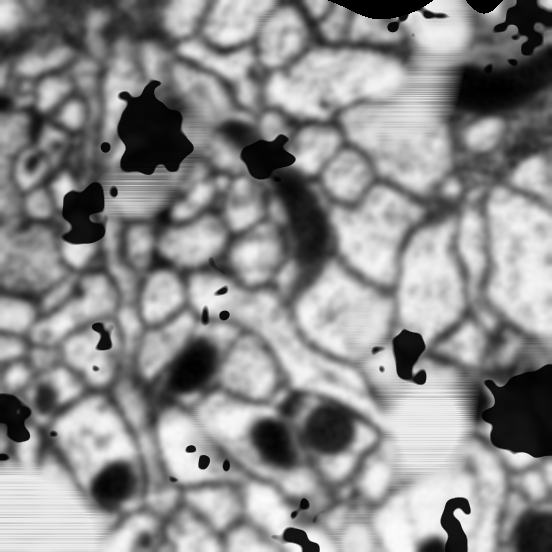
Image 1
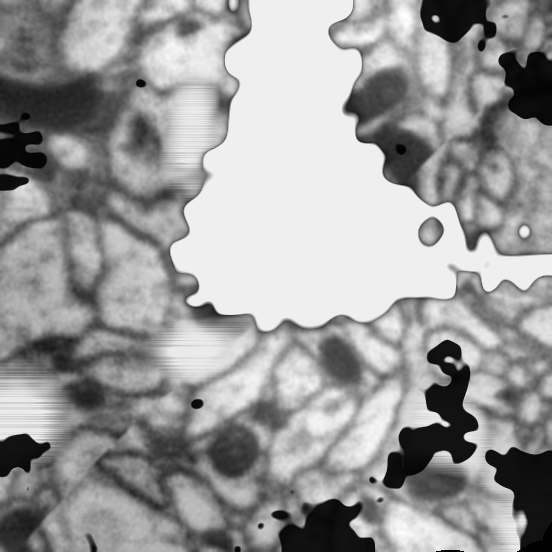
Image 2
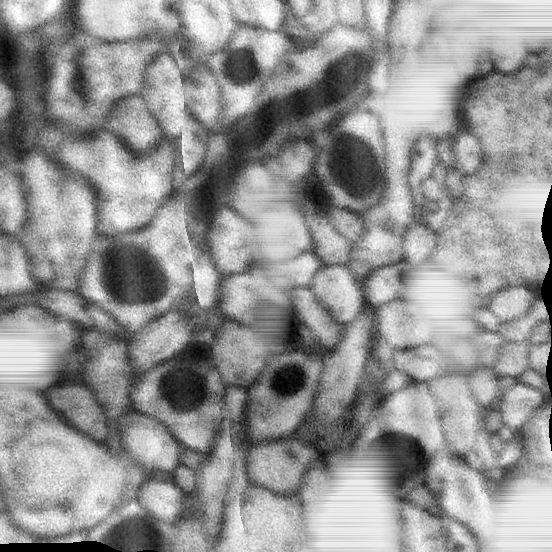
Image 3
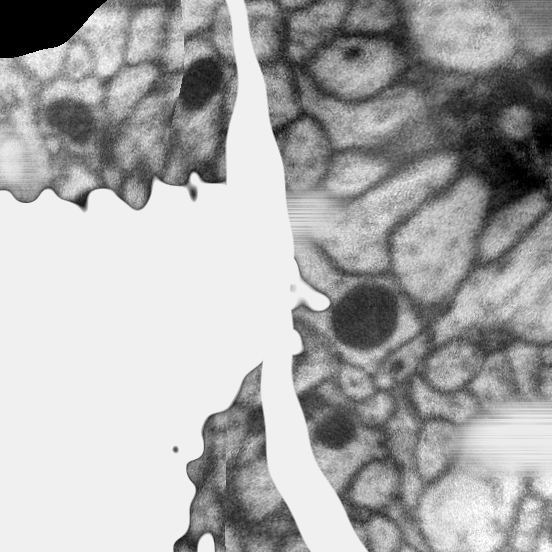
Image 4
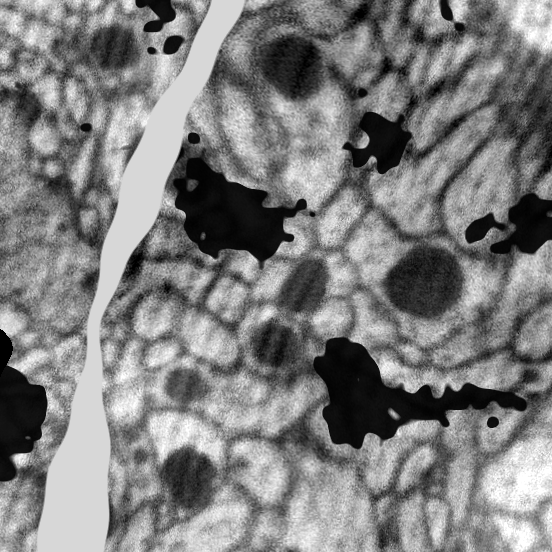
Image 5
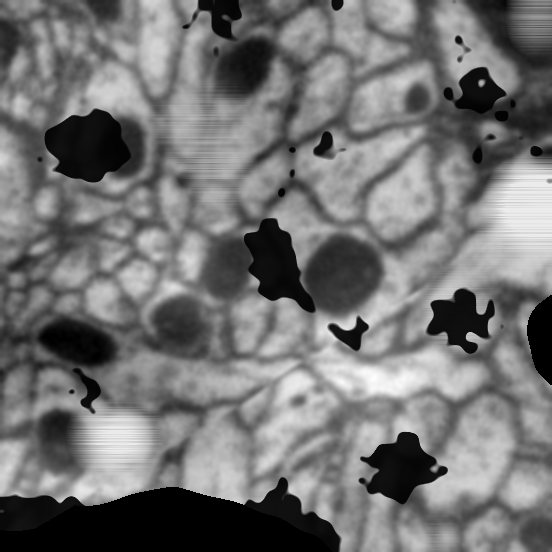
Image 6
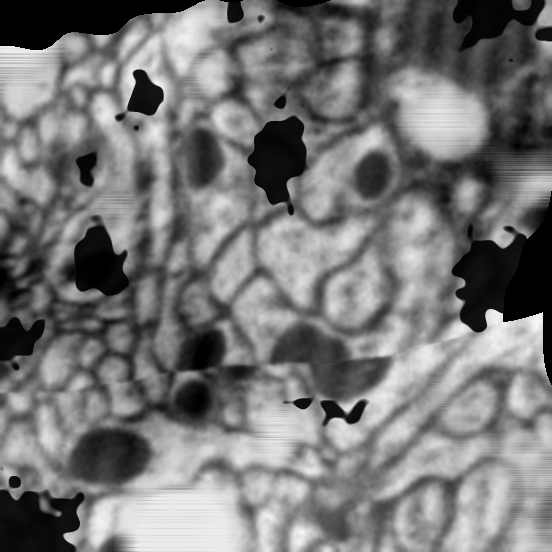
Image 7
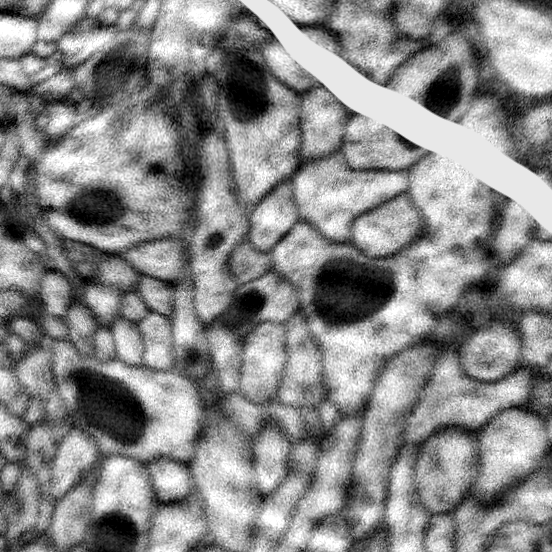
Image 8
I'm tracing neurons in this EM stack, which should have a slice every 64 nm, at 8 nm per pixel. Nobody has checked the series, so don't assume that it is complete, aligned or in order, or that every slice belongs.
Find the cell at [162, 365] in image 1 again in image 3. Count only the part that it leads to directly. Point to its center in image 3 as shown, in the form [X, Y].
[306, 312]

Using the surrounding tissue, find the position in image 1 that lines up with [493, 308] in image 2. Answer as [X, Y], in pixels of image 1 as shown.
[48, 294]

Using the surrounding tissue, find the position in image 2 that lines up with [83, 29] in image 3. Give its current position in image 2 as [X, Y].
[146, 74]

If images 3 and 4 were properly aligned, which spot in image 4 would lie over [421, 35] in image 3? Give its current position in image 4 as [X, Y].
[10, 102]

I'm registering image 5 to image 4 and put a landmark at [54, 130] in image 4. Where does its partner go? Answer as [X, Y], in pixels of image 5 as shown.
[110, 67]

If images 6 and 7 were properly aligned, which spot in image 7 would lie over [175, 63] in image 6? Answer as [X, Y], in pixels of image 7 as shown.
[143, 172]

